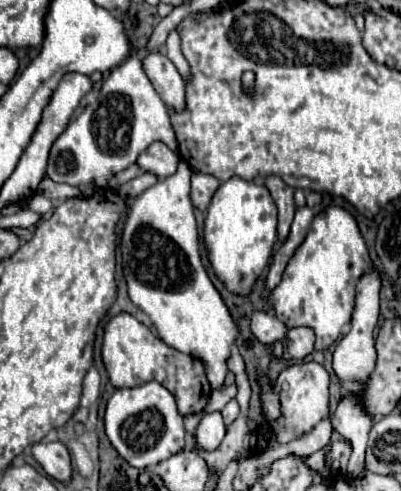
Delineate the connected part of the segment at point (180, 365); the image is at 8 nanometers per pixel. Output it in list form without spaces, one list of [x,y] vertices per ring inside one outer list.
[[[121,312],[109,320],[103,330],[101,358],[107,368],[113,388],[139,386],[149,380],[163,384],[177,400],[177,408],[182,416],[201,412],[209,400],[211,388],[205,376],[205,364],[201,360],[191,362],[191,358],[171,346],[167,346],[151,328],[141,324],[135,316]]]

